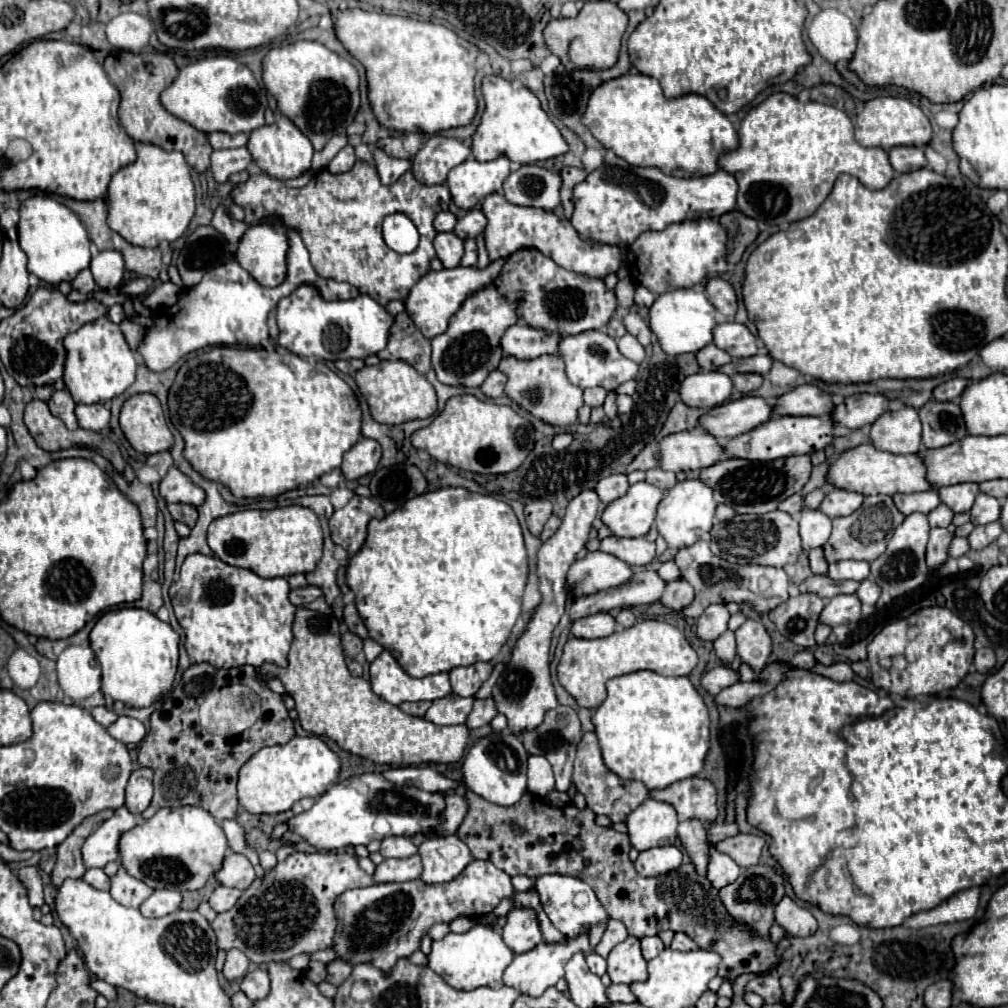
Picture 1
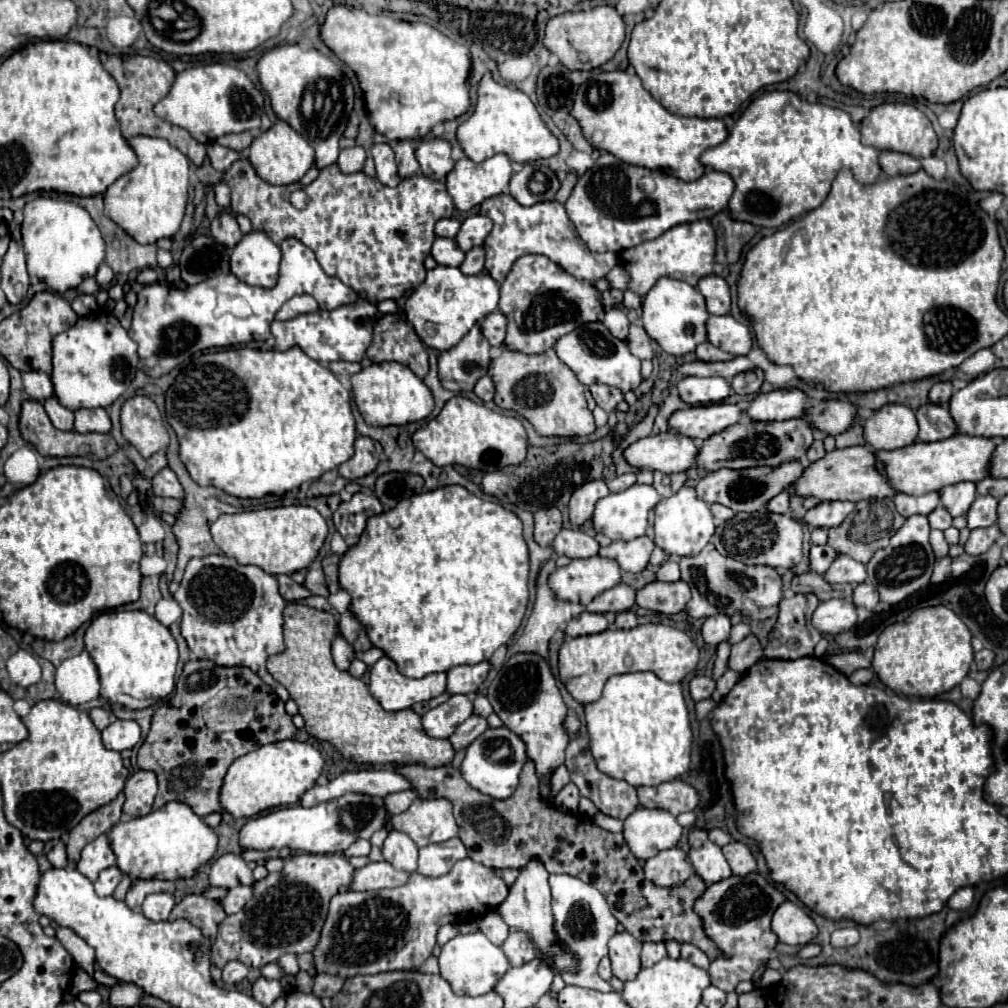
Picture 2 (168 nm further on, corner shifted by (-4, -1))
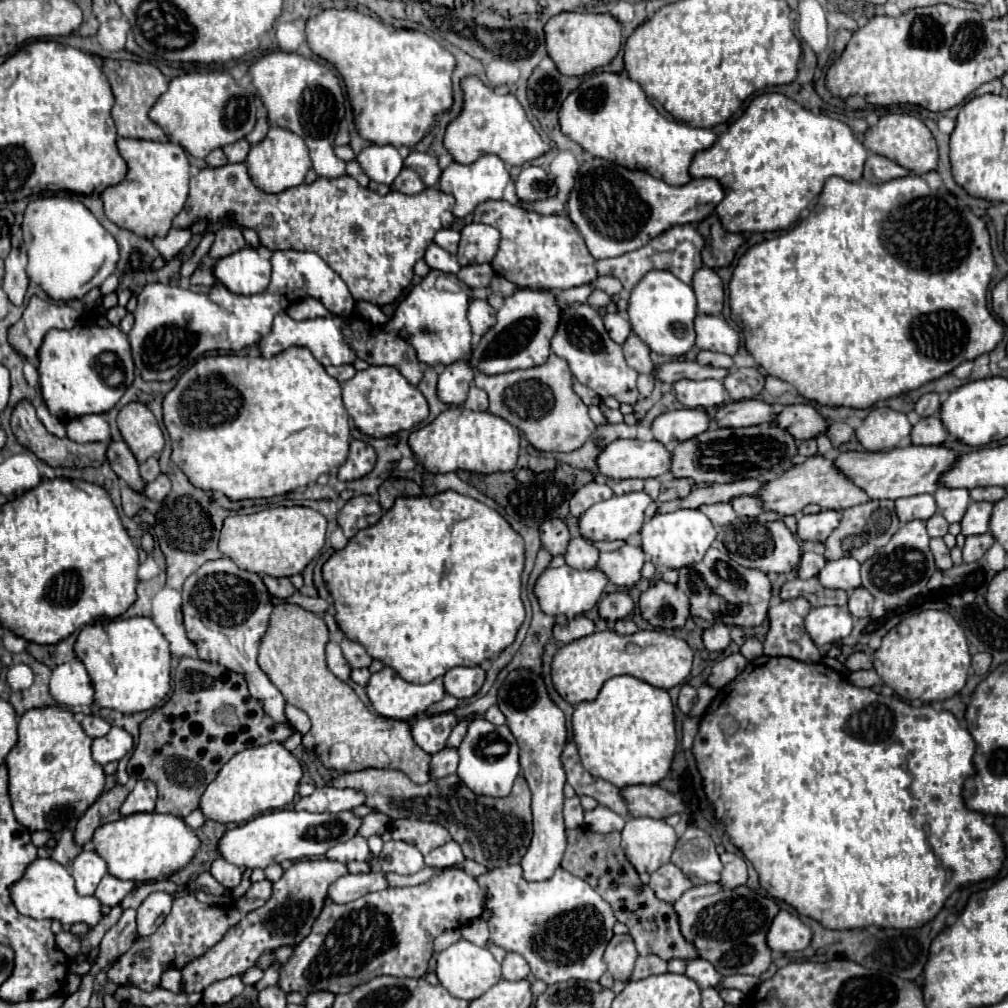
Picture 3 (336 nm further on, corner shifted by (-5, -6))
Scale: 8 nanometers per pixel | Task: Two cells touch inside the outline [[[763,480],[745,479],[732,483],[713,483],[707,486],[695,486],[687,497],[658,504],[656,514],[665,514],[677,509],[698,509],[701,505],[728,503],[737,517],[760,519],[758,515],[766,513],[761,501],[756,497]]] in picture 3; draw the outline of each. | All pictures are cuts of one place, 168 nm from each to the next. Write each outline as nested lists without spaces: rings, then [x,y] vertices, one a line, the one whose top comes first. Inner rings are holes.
[[[745,479],[725,484],[695,486],[687,497],[658,504],[656,514],[671,513],[677,509],[698,509],[701,505],[727,503],[733,497],[742,495],[756,496],[763,482],[758,479]]]
[[[742,495],[733,497],[727,503],[732,506],[737,517],[760,519],[758,515],[766,515],[764,509],[762,509],[761,501],[756,496]]]

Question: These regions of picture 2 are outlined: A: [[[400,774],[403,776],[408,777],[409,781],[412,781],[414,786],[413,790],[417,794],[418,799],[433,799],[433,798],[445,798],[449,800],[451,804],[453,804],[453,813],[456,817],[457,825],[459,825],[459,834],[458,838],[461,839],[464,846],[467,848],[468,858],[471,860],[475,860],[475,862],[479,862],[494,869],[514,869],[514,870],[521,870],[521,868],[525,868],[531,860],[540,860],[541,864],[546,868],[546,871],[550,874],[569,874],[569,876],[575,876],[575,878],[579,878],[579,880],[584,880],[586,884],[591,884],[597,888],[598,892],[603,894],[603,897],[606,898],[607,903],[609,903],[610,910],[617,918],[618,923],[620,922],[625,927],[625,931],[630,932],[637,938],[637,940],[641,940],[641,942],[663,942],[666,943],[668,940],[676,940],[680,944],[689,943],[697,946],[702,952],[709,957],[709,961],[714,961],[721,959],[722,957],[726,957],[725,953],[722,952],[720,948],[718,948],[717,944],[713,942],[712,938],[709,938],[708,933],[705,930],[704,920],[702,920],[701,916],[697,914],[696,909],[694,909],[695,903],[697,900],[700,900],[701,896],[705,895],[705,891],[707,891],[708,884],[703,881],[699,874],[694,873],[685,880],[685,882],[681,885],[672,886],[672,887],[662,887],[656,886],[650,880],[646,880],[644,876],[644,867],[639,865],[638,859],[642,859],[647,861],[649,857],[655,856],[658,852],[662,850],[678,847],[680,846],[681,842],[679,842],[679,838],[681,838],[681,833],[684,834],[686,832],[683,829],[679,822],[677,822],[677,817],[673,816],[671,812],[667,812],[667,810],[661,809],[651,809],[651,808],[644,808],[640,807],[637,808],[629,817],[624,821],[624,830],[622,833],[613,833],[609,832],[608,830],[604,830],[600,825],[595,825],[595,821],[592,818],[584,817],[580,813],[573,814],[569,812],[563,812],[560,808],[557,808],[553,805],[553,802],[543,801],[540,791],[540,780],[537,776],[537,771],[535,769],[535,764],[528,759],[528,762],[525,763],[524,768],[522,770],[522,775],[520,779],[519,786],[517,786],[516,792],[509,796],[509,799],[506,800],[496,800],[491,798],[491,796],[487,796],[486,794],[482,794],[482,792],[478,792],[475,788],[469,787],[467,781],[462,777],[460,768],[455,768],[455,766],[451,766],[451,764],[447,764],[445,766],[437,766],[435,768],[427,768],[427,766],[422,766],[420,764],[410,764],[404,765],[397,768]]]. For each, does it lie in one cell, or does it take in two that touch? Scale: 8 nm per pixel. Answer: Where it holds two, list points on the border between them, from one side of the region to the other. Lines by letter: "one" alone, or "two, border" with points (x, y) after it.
A: two, border (622, 833), (628, 850), (637, 859)

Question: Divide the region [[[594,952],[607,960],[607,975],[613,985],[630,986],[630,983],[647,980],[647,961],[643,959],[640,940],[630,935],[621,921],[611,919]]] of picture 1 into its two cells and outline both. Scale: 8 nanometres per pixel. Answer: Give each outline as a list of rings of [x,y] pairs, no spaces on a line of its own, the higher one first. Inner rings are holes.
[[[610,918],[607,924],[607,929],[603,937],[601,937],[601,941],[594,948],[594,952],[601,955],[605,960],[609,957],[611,949],[613,949],[615,945],[622,943],[630,935],[627,931],[627,927],[625,927],[621,921]]]
[[[629,935],[619,945],[615,945],[607,957],[607,975],[613,985],[630,986],[630,983],[647,980],[647,961],[643,959],[640,940]]]

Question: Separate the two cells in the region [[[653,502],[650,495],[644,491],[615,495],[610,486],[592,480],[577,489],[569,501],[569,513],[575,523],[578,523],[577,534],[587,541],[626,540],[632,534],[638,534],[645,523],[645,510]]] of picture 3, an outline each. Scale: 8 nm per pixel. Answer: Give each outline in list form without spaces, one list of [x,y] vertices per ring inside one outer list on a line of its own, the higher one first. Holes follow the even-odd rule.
[[[592,480],[591,483],[577,489],[572,495],[569,501],[569,513],[575,520],[580,518],[582,513],[586,512],[586,509],[592,507],[592,505],[598,504],[599,501],[611,499],[614,495],[615,493],[612,492],[610,486]]]
[[[644,491],[614,495],[611,499],[599,501],[598,504],[586,509],[580,518],[575,519],[580,529],[577,534],[590,542],[626,540],[632,534],[638,534],[642,530],[646,520],[646,507],[652,502],[653,499]]]

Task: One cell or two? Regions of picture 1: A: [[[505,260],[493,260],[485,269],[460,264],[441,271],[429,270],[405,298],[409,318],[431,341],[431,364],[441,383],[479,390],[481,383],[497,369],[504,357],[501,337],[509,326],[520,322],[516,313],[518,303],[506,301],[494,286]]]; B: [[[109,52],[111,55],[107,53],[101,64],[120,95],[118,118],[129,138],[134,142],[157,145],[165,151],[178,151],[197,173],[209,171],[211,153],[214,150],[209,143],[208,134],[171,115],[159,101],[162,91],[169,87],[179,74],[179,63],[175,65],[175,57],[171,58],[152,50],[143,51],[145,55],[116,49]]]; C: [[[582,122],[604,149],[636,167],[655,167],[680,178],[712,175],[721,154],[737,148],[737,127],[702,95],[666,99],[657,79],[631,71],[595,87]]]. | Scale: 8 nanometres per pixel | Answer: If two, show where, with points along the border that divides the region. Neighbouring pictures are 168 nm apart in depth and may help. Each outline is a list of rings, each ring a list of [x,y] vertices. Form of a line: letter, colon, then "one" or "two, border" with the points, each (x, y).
A: two, border (493, 284), (471, 294), (450, 317), (444, 331), (430, 340)
B: one
C: one

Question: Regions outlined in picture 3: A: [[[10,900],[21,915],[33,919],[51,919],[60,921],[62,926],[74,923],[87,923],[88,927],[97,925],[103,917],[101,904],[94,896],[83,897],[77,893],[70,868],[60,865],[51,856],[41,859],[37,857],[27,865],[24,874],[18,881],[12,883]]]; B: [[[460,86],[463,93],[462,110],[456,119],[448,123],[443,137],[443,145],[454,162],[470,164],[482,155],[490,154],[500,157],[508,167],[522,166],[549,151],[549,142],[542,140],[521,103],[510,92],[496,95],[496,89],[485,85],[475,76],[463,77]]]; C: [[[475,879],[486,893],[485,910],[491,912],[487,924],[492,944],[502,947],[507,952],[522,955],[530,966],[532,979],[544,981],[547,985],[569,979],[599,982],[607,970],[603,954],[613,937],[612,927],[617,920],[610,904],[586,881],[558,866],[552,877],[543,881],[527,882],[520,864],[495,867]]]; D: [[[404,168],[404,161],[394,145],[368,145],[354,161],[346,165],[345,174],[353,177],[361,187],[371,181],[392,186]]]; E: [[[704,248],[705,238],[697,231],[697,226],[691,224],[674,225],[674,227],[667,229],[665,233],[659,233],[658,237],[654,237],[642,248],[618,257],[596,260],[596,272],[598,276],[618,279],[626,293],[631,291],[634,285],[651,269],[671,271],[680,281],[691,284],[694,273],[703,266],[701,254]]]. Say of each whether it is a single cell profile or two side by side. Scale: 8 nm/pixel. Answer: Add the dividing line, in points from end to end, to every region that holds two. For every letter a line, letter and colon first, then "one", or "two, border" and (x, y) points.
A: one
B: one
C: one
D: two, border (354, 160), (362, 170), (371, 180)
E: one

